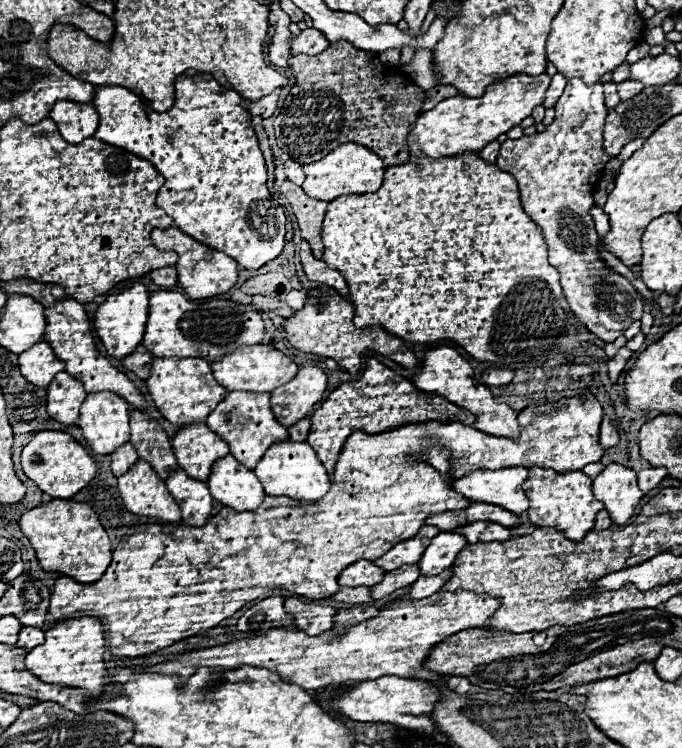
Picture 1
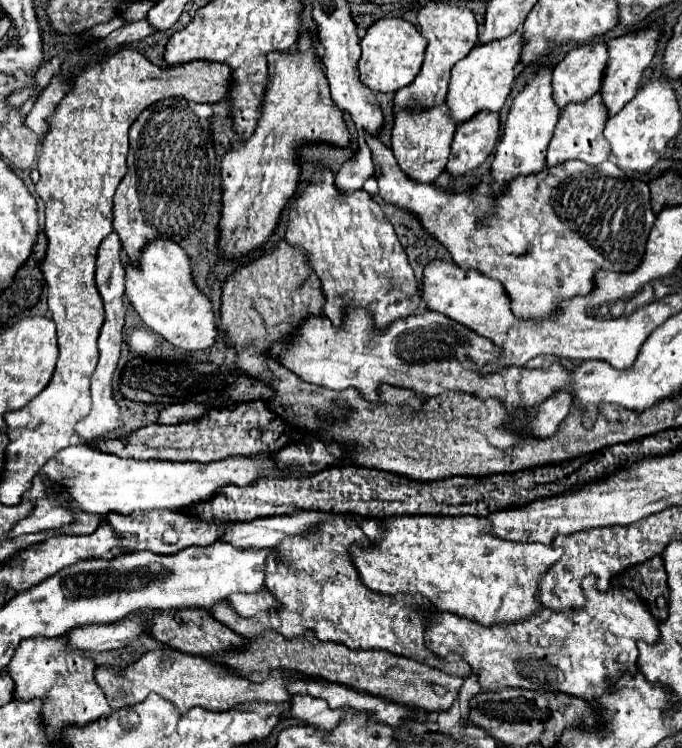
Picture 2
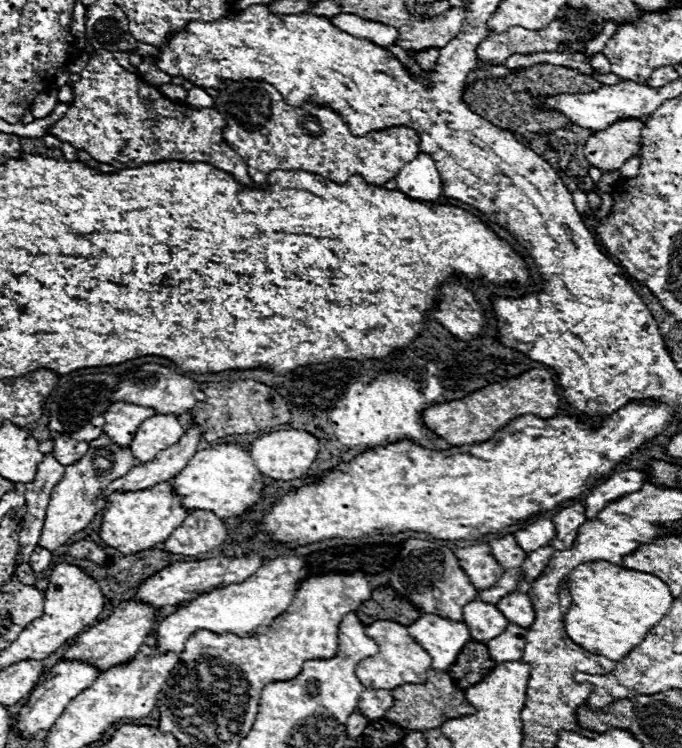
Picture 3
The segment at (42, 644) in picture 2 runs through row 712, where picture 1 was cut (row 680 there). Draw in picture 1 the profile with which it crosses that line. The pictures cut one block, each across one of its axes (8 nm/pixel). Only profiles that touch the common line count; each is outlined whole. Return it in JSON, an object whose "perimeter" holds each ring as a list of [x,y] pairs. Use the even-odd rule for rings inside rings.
{"perimeter":[[[80,616],[58,622],[56,626],[44,632],[46,640],[38,648],[32,648],[26,656],[26,668],[36,674],[46,683],[60,684],[61,686],[78,686],[88,690],[92,696],[100,694],[110,676],[104,668],[104,628],[102,622],[94,616]]]}

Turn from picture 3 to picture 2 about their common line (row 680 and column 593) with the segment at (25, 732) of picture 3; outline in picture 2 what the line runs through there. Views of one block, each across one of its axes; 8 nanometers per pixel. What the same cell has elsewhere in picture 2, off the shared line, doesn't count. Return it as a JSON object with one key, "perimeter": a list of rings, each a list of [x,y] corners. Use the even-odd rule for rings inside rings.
{"perimeter":[[[588,42],[572,48],[552,72],[556,104],[564,108],[570,102],[588,100],[594,92],[598,92],[606,62],[608,50],[604,42]]]}

